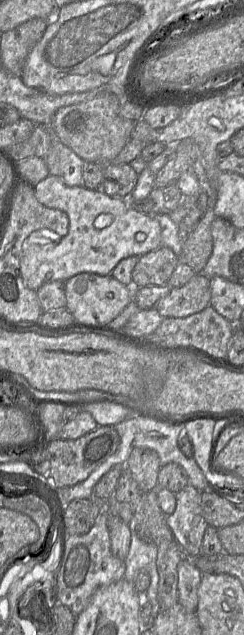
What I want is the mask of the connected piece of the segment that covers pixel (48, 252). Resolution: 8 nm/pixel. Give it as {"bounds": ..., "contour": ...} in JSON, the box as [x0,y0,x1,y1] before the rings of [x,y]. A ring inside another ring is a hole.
{"bounds":[19,175,162,291],"contour":[[[54,175],[33,186],[37,200],[48,208],[64,211],[69,219],[66,236],[56,244],[25,244],[19,272],[26,287],[36,291],[51,281],[65,282],[80,273],[110,275],[115,266],[130,256],[142,256],[162,246],[161,226],[154,215],[133,208],[128,199],[107,195],[102,189],[68,186]]]}

